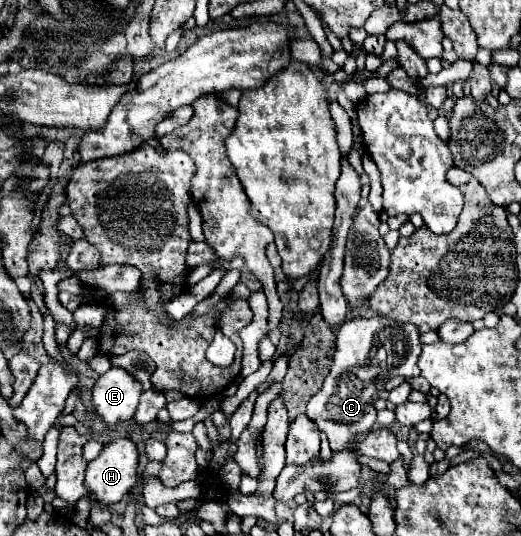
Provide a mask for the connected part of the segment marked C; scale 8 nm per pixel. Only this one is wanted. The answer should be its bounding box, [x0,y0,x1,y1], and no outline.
[307,315,419,451]

